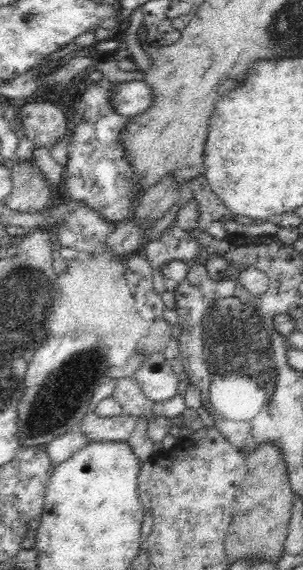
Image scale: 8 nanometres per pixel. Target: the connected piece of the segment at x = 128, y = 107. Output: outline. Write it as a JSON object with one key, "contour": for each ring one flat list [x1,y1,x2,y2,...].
{"contour":[[144,80,116,83,113,90,113,109,125,117,139,116,153,106,155,95]]}

